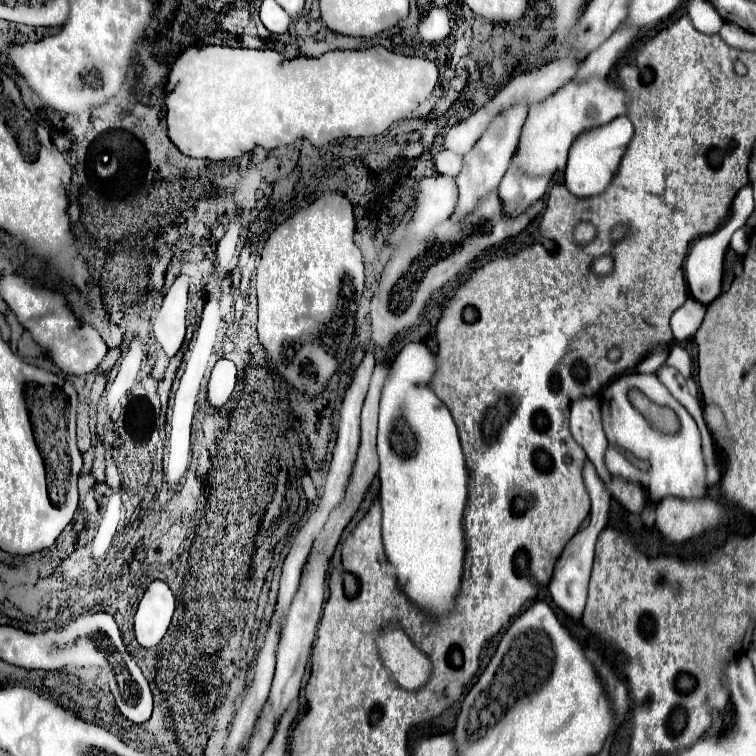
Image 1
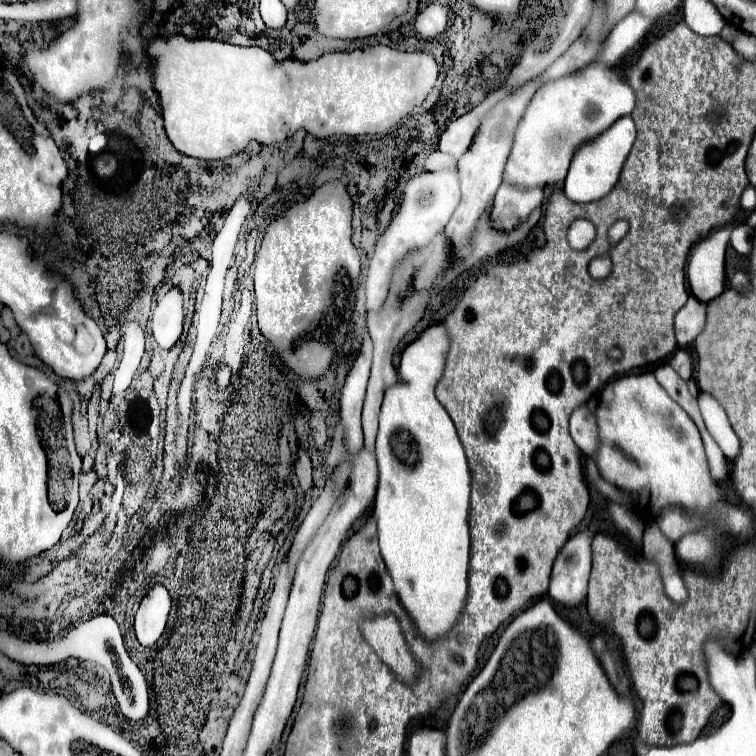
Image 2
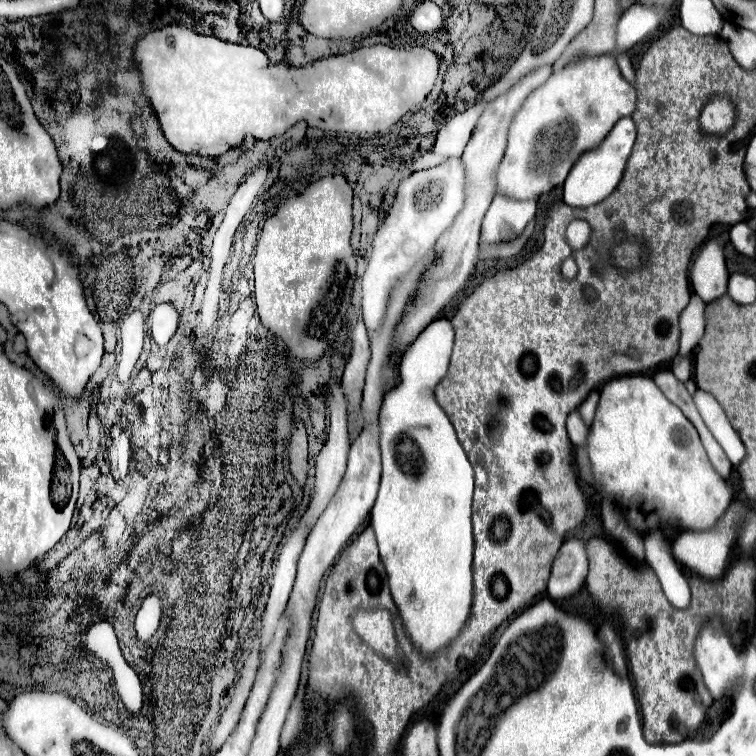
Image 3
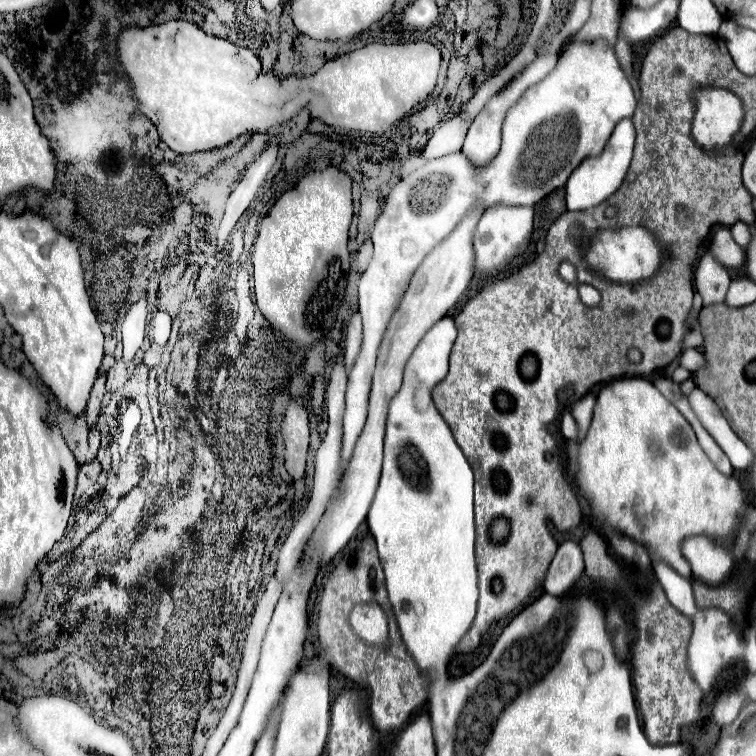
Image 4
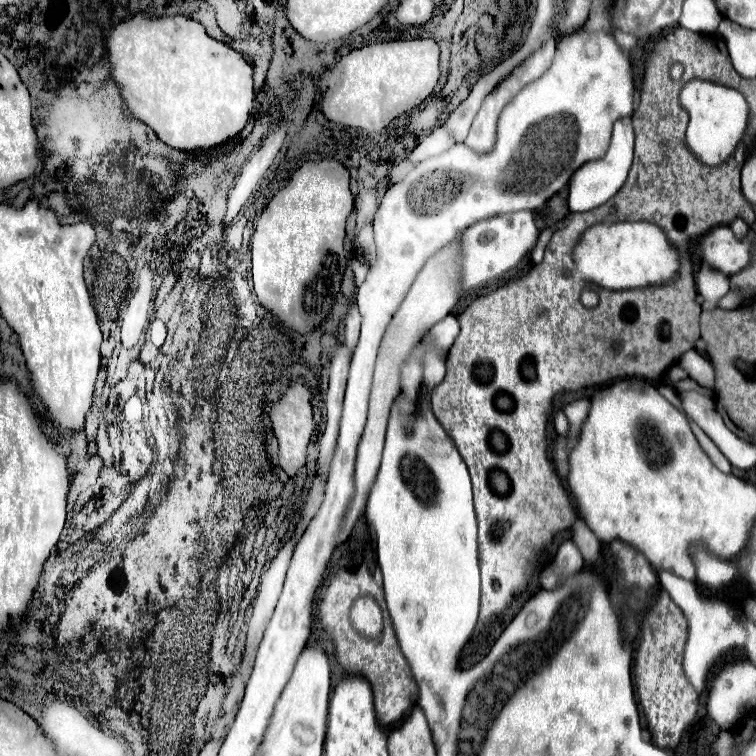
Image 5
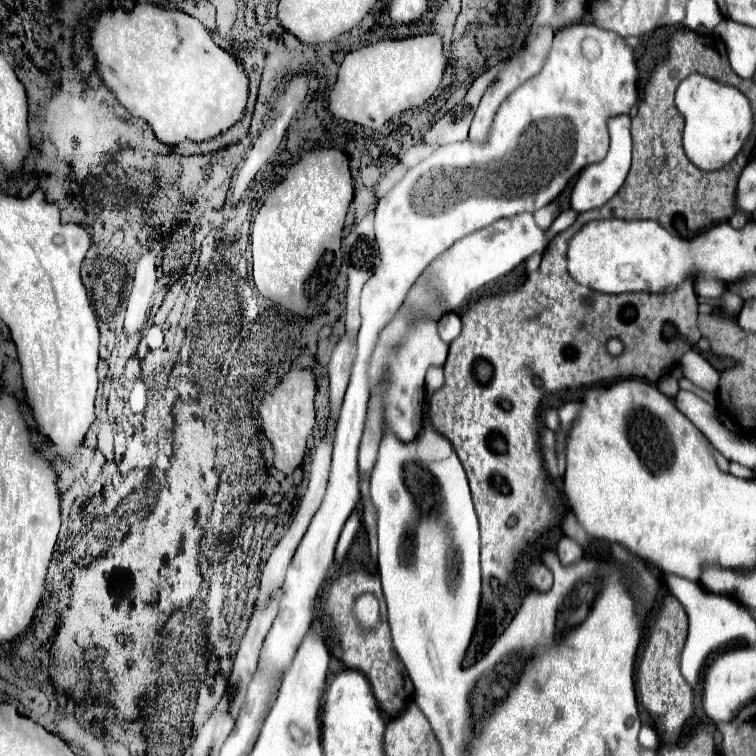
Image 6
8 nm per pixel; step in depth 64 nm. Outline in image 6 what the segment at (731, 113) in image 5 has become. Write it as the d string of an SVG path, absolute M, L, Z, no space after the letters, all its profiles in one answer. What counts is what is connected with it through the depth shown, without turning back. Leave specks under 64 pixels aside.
M692 74L676 90L676 106L686 118L684 150L700 170L718 170L730 164L740 152L752 130L752 108L748 98L734 86L720 84L712 78Z

